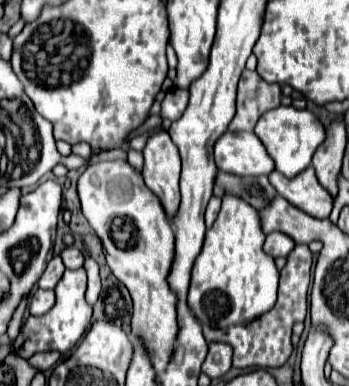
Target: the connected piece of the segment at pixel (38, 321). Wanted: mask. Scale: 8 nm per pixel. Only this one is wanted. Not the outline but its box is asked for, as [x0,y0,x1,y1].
[16,269,92,359]

